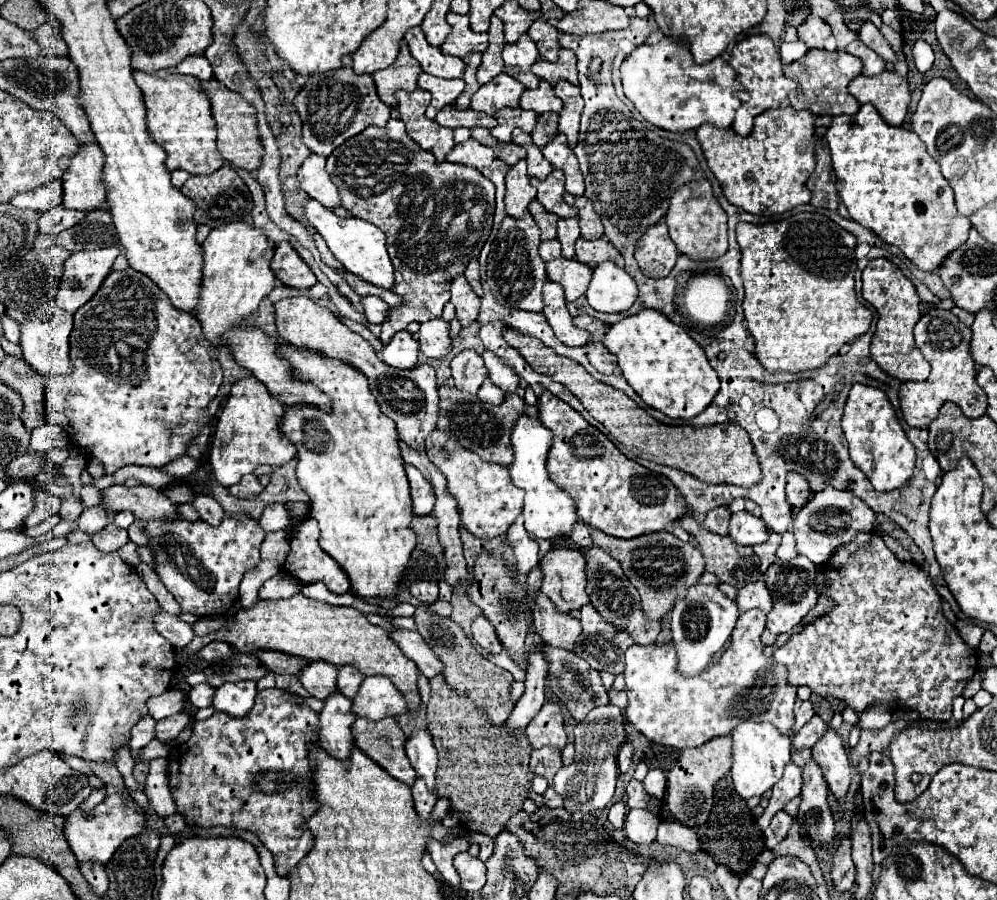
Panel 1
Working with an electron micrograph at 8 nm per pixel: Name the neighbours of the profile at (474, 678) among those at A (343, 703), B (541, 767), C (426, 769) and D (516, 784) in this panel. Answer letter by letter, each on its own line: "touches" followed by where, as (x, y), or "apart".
A: apart
B: apart
C: apart
D: touches (473, 701)

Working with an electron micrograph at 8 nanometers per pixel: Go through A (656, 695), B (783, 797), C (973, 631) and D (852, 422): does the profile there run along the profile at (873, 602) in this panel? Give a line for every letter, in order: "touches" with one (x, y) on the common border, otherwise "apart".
A: touches (787, 671)
B: apart
C: touches (962, 638)
D: apart

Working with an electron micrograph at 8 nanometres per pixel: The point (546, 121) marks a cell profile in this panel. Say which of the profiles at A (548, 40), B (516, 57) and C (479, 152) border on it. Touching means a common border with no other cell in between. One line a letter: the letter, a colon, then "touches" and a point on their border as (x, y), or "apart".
A: apart
B: apart
C: apart

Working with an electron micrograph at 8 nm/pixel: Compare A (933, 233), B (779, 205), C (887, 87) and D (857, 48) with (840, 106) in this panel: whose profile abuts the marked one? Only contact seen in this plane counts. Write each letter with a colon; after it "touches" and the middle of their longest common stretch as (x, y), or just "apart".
A: touches (848, 114)
B: touches (802, 109)
C: touches (850, 92)
D: touches (856, 57)

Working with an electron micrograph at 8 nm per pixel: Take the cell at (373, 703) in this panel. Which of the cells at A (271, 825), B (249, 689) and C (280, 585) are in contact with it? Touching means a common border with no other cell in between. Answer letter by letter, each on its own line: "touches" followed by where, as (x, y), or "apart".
A: apart
B: apart
C: apart

